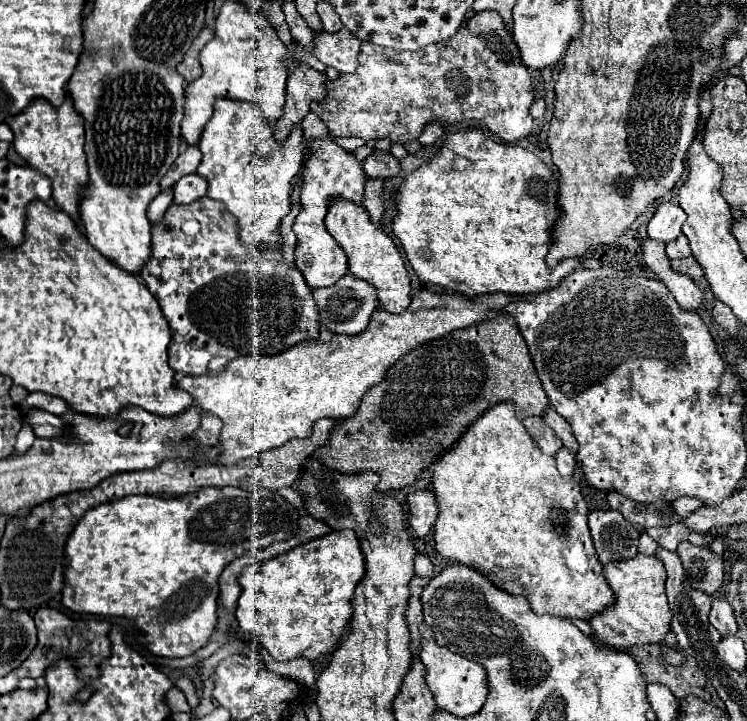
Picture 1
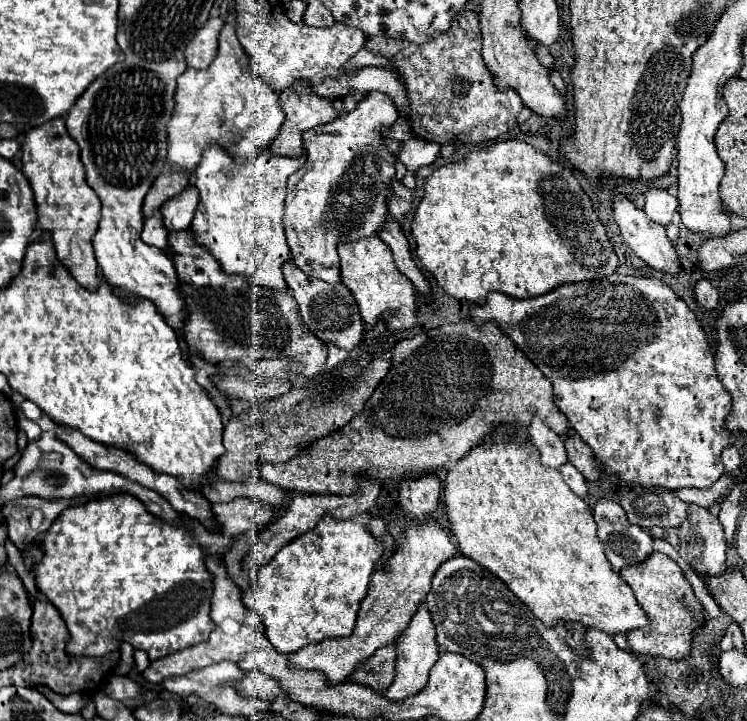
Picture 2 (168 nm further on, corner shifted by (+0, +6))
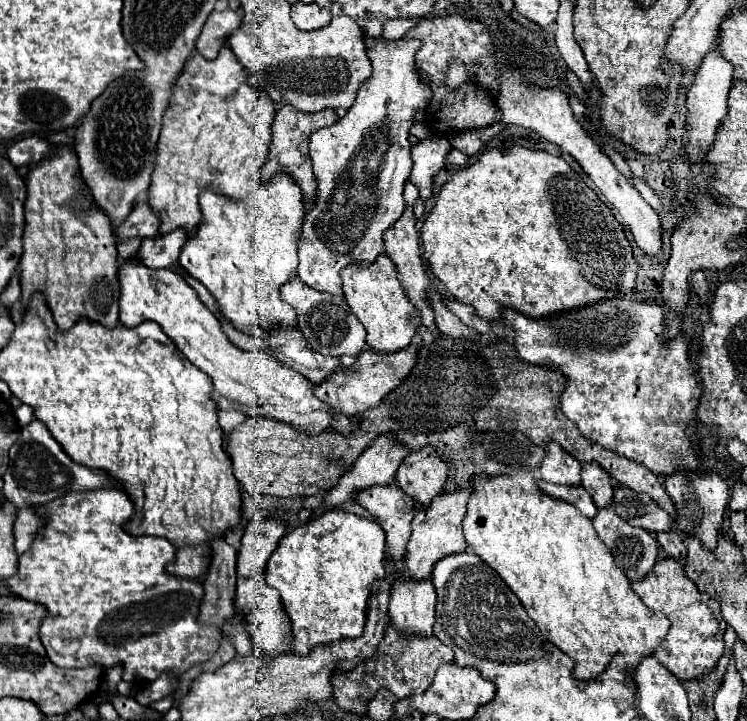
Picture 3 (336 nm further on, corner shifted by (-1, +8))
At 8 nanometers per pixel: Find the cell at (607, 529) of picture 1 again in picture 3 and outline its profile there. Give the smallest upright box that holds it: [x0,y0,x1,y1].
[593,507,659,581]

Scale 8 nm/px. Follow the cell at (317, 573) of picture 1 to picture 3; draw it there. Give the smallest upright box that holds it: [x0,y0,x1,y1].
[265,509,385,653]

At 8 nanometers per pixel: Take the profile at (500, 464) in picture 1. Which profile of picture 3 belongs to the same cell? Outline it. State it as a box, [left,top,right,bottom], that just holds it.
[463,471,669,679]

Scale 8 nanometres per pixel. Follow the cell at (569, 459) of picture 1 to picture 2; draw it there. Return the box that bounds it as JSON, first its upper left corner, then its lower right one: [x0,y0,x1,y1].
[560,463,588,501]

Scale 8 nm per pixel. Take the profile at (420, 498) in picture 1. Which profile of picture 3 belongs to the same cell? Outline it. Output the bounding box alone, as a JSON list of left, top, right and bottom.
[395,447,447,507]

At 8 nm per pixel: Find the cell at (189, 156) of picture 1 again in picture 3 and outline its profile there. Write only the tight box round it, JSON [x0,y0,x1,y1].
[119,201,161,239]

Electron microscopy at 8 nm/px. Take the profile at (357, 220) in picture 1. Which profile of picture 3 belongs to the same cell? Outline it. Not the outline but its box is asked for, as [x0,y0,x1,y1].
[341,253,421,353]

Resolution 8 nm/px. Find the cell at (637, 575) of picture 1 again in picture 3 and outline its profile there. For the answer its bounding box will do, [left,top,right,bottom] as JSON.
[631,559,727,679]

